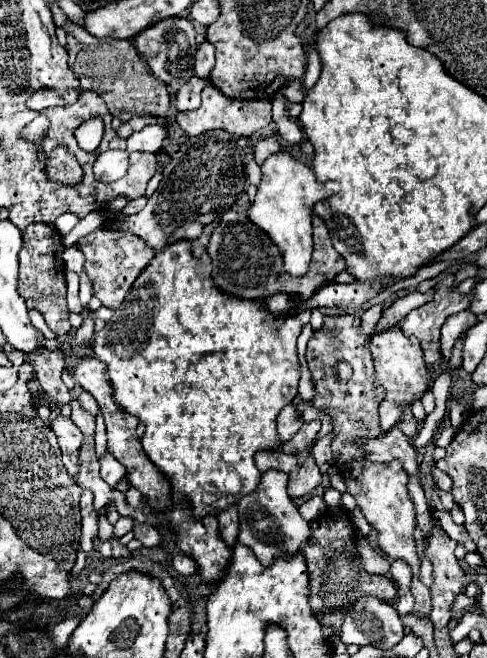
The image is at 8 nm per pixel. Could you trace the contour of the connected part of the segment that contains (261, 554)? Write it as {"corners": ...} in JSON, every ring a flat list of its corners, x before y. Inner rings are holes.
{"corners":[[268,470,262,474,258,486,254,492,246,494,238,500,238,518,240,518,240,532,238,542,252,548,260,564,270,566,272,558,276,556,288,556,296,550,300,550,300,544,308,540,310,526,308,522,298,514,298,508,290,500,286,492,288,474,280,470]]}

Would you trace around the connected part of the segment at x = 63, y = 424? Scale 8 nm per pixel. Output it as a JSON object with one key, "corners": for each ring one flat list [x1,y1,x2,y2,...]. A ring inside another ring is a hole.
{"corners":[[60,414,52,420,50,428,58,436,58,444,62,450,62,464,66,466,68,474,74,476,78,472,78,468,76,468,78,466,78,450,84,442,84,436,70,418,64,418]]}

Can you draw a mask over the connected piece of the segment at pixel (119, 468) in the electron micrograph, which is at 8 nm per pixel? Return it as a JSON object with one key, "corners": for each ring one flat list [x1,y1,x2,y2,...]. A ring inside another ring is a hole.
{"corners":[[110,452,102,454,98,460,100,460,100,476,114,488,116,482,120,482,126,476,124,466]]}

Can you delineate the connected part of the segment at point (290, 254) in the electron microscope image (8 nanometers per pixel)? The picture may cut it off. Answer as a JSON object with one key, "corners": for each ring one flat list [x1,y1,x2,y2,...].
{"corners":[[280,150,272,156,268,156,262,164,262,180,258,184,258,192,254,202,250,204,248,218,256,222,270,238,276,242,280,252,284,254,284,272,292,276,302,276,308,272,308,264,312,258,312,206,318,200,324,200,340,190,338,182,326,182,320,184,314,176,314,172,292,158,286,150]]}

